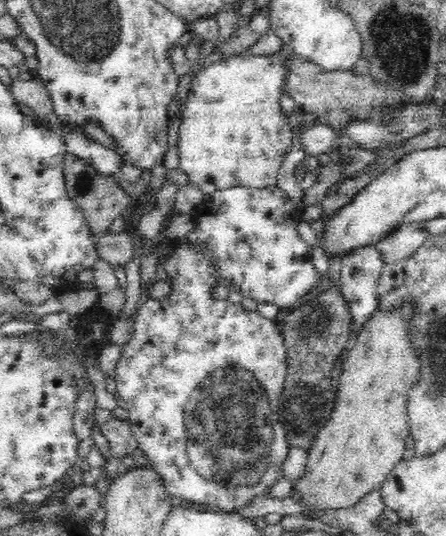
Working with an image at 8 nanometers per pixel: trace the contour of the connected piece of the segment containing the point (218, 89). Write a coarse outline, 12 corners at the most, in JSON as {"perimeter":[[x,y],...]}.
{"perimeter":[[296,54],[200,70],[180,169],[211,194],[277,182],[294,132]]}

